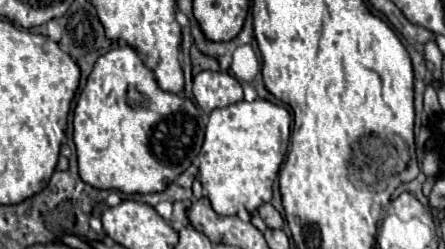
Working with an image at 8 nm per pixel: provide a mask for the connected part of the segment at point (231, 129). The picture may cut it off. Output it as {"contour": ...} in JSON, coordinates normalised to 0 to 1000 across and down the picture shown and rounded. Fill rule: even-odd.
{"contour":[[[602,402],[553,410],[485,434],[472,450],[458,578],[445,618],[449,643],[449,731],[467,771],[481,851],[499,867],[526,867],[539,827],[562,859],[607,811],[611,739],[638,651],[638,618],[652,554],[652,458],[638,426]]]}

